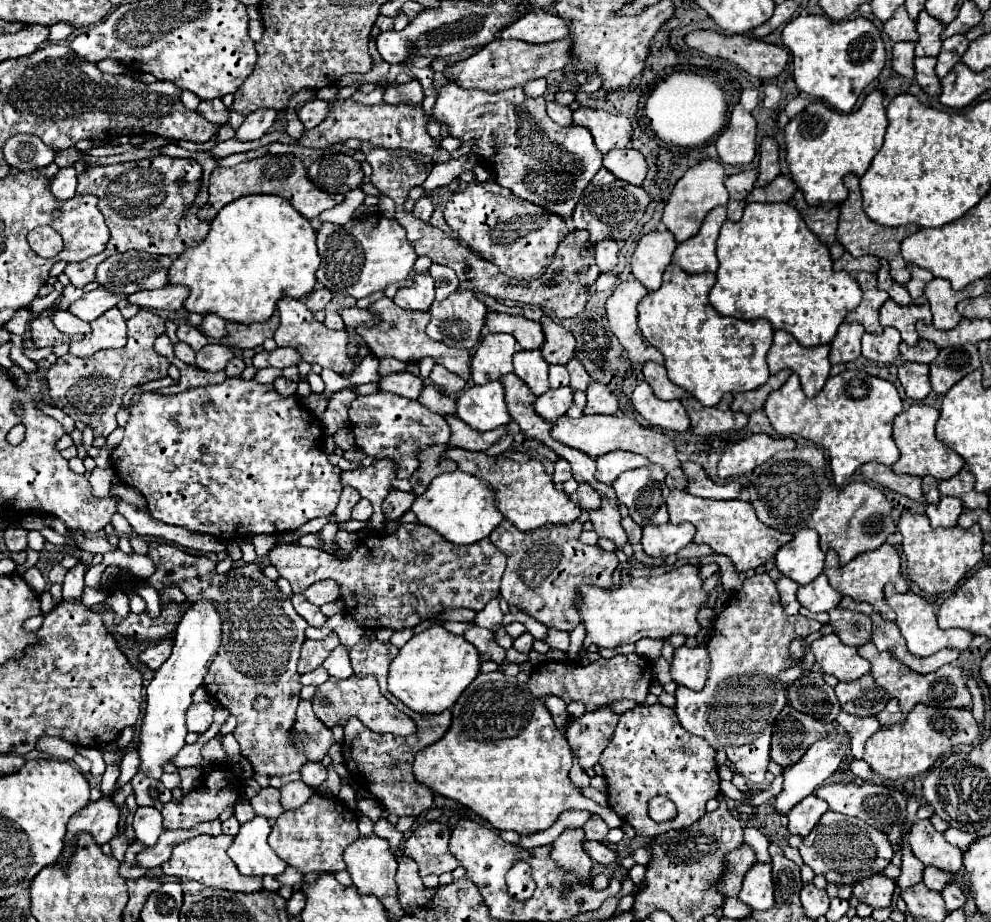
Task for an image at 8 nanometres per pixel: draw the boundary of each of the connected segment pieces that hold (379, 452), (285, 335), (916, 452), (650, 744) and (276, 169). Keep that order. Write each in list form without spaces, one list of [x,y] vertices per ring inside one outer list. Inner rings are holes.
[[[378,391],[366,397],[360,395],[350,405],[348,415],[356,447],[374,459],[390,459],[396,465],[398,477],[412,477],[412,473],[418,469],[418,451],[422,447],[440,445],[450,439],[450,427],[442,415],[428,411],[418,401],[386,391]]]
[[[284,297],[276,303],[276,309],[278,309],[278,315],[280,315],[280,325],[274,333],[274,341],[278,343],[278,347],[294,347],[300,353],[302,361],[306,361],[310,365],[318,363],[320,367],[332,369],[340,375],[350,375],[354,371],[354,359],[350,359],[346,355],[348,333],[344,329],[342,331],[330,331],[328,327],[318,323],[300,299]]]
[[[916,403],[910,405],[906,411],[902,411],[896,419],[894,419],[894,441],[900,449],[900,459],[892,465],[892,471],[896,473],[908,473],[908,475],[918,475],[918,477],[926,477],[932,475],[938,481],[944,479],[952,479],[962,467],[964,467],[964,459],[954,453],[952,449],[948,449],[942,441],[936,439],[934,435],[934,425],[938,421],[940,413],[938,409],[924,405],[924,403]]]
[[[640,705],[632,711],[620,715],[620,721],[614,731],[614,739],[600,755],[600,765],[604,769],[604,777],[608,781],[608,805],[626,821],[630,823],[638,835],[656,837],[672,829],[688,829],[694,821],[698,821],[706,813],[706,801],[720,793],[720,779],[718,779],[718,765],[716,765],[716,751],[702,739],[690,735],[676,719],[674,707],[666,705]],[[656,795],[666,795],[678,807],[678,817],[670,823],[654,823],[648,817],[648,801]]]
[[[286,153],[286,155],[264,155],[264,157],[252,159],[252,161],[238,163],[234,167],[216,167],[214,173],[210,175],[208,193],[210,193],[208,203],[204,207],[200,207],[200,211],[198,211],[198,217],[202,221],[208,221],[208,223],[218,215],[218,211],[224,205],[232,203],[238,197],[254,195],[254,193],[280,195],[280,197],[288,199],[296,207],[296,211],[302,213],[306,219],[314,219],[322,211],[332,209],[334,205],[344,201],[344,195],[330,195],[330,193],[324,193],[318,187],[314,187],[302,159],[298,159],[296,155],[290,155],[290,153]]]

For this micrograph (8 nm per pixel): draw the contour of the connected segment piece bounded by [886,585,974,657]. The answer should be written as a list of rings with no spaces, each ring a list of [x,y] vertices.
[[[886,585],[886,601],[888,605],[896,611],[896,625],[900,627],[902,631],[902,637],[908,641],[908,651],[916,657],[930,657],[934,655],[936,651],[940,649],[946,649],[946,647],[954,647],[958,651],[962,649],[968,649],[974,635],[964,631],[964,629],[950,629],[950,631],[942,631],[936,623],[936,613],[934,613],[934,605],[928,603],[926,599],[922,599],[920,595],[916,593],[896,593],[896,589],[892,585]]]

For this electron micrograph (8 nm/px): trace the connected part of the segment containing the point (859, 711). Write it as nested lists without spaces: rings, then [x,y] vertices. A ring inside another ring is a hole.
[[[864,675],[856,681],[838,683],[834,691],[842,705],[842,711],[860,717],[878,715],[890,701],[890,695],[874,683],[872,675]]]

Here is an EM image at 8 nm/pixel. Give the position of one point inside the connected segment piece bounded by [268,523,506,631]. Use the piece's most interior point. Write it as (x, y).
(397, 581)

